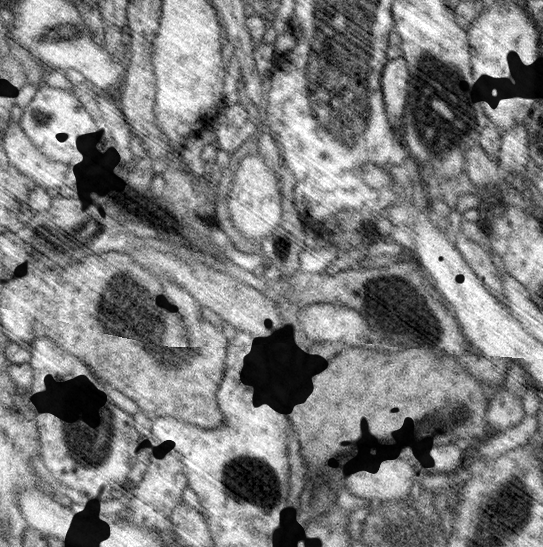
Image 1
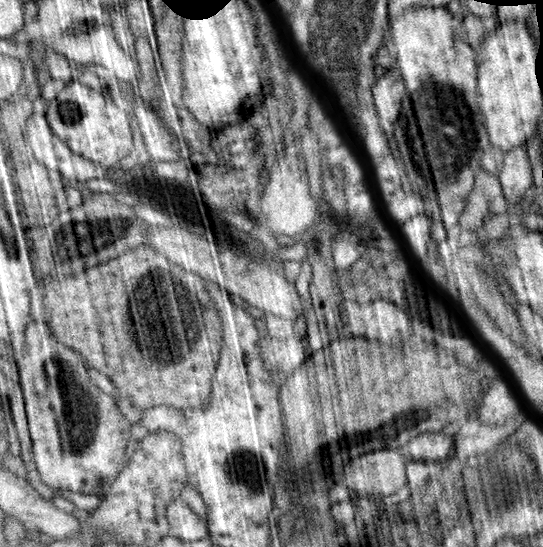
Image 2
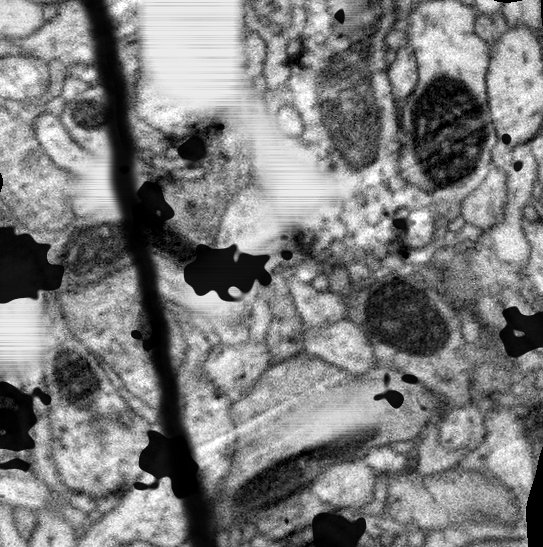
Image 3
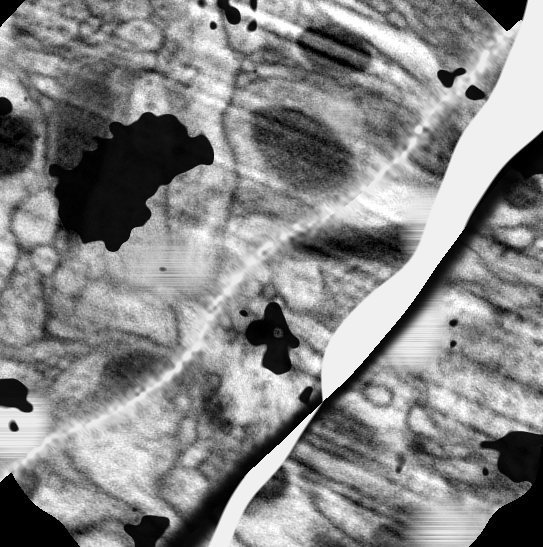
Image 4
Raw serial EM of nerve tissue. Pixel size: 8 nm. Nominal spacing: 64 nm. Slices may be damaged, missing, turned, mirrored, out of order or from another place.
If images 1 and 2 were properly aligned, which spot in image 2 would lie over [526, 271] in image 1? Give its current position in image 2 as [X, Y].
[527, 287]

